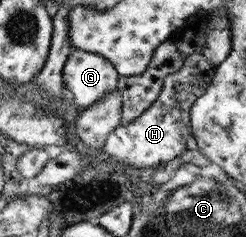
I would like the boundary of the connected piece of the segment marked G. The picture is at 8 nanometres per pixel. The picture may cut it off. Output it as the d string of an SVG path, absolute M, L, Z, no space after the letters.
M82 49L72 50L62 74L79 113L117 88L119 77L108 59Z

